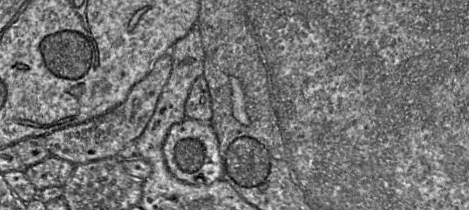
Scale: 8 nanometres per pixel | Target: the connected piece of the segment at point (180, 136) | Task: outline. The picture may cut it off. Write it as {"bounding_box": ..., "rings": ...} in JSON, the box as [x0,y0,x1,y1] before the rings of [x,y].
{"bounding_box":[163,118,222,184],"rings":[[[185,118],[181,123],[174,124],[170,128],[163,144],[163,155],[171,173],[184,182],[189,184],[211,184],[216,180],[222,179],[218,138],[211,125],[207,122]]]}

